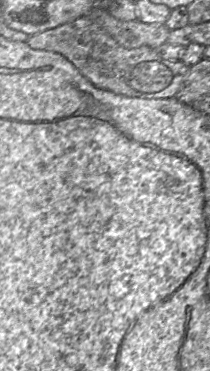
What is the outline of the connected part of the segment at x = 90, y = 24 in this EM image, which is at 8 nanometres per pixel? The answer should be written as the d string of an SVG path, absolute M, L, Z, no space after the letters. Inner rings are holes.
M88 16L29 36L26 43L33 49L63 55L96 87L131 97L175 97L189 69L189 66L180 60L162 58L148 46L132 49L122 47Z

